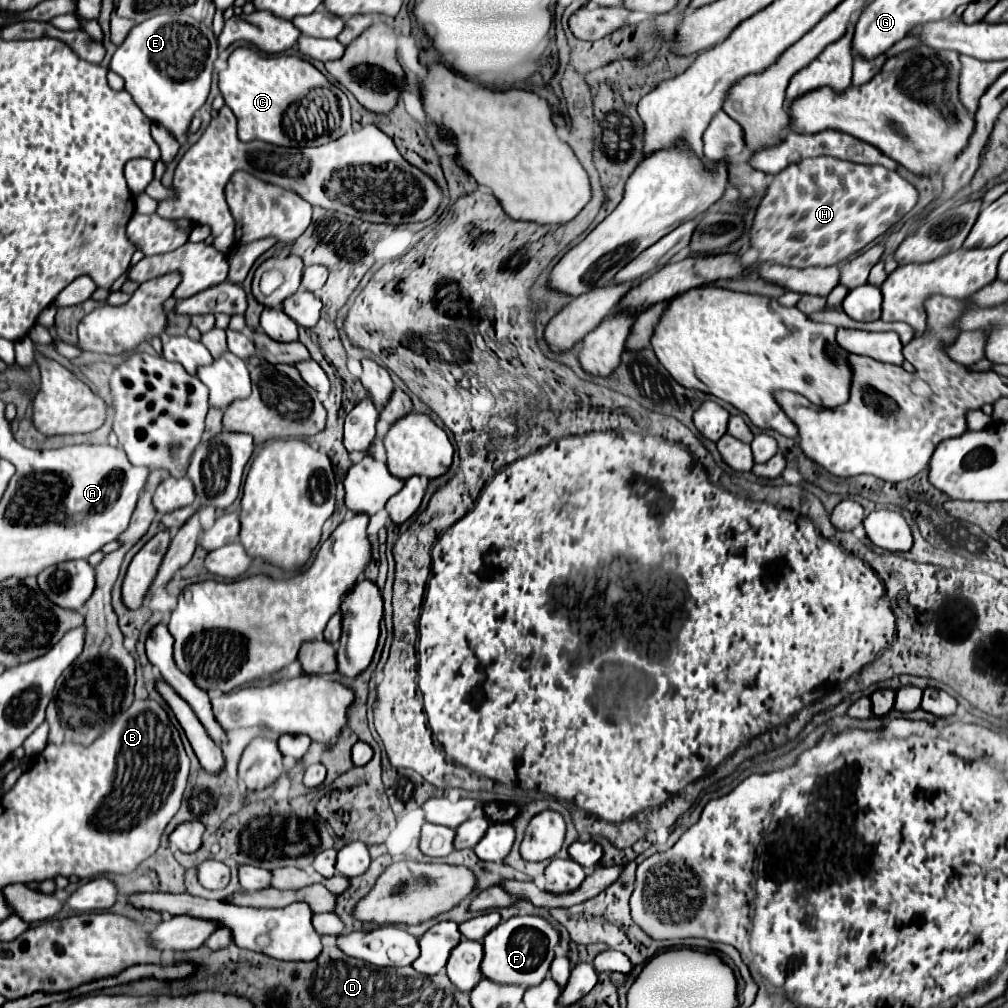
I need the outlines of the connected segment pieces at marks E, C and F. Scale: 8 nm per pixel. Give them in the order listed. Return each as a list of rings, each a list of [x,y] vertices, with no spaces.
[[[156,15],[140,25],[136,25],[126,41],[118,47],[110,61],[110,69],[124,77],[126,91],[134,97],[136,105],[142,109],[142,113],[168,129],[172,137],[178,141],[184,141],[188,125],[194,117],[194,113],[206,103],[206,97],[210,93],[210,79],[212,79],[212,63],[216,59],[216,37],[210,27],[202,25],[200,21],[186,17],[186,15]]]
[[[238,47],[228,57],[228,67],[220,71],[220,91],[226,105],[238,119],[240,141],[266,141],[282,147],[314,147],[338,139],[350,129],[350,111],[346,107],[348,99],[342,91],[328,83],[328,79],[308,61],[290,55],[262,57],[248,47]]]
[[[512,917],[502,921],[484,937],[484,961],[480,971],[494,983],[534,987],[548,975],[558,939],[558,931],[542,917]]]

